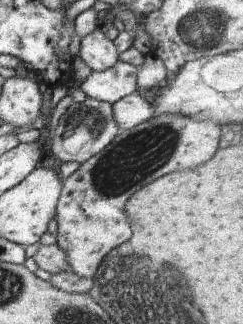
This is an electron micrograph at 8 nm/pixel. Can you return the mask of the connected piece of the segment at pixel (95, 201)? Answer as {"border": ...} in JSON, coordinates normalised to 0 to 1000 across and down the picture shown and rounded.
{"border":[[[675,352],[527,404],[502,404],[391,481],[366,488],[255,565],[251,605],[230,636],[239,685],[235,753],[272,778],[288,833],[354,861],[383,861],[416,806],[461,765],[490,762],[547,728],[543,691],[519,657],[519,630],[560,586],[712,528],[802,519],[877,488],[901,457],[909,389],[868,373],[815,373],[753,355]]]}

